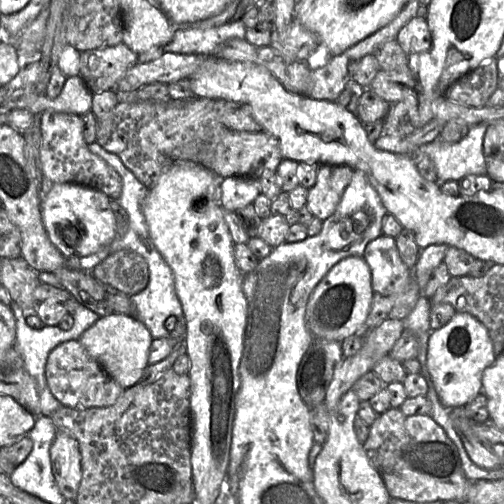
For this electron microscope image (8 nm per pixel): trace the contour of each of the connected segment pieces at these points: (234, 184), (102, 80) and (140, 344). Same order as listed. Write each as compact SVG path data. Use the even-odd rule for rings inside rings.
M230 176L220 179L220 203L230 212L253 204L260 193L258 178Z
M123 43L80 53L80 75L93 94L115 90L127 71L138 63L138 54Z
M124 314L100 317L79 339L87 353L124 389L139 383L144 369L149 365L152 340L144 323Z

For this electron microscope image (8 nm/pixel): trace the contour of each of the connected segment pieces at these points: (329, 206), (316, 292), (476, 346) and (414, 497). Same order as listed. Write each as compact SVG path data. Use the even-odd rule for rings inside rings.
M319 164L316 182L307 196L307 206L315 217L324 221L335 212L353 172L348 165Z
M363 257L344 258L325 274L311 293L305 310L306 327L314 338L342 342L365 328L373 295L371 270Z
M456 312L445 326L431 331L427 371L440 403L445 408L465 407L482 392L482 374L496 358L487 328L468 313Z
M390 408L370 426L363 448L391 498L418 503L466 501L472 481L464 473L457 447L430 415L406 416L399 408Z

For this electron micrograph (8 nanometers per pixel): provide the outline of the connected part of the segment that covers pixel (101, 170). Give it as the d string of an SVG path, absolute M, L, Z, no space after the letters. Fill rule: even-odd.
M47 111L40 115L41 147L40 162L43 178L53 183L74 183L94 188L106 194L111 200L121 195L122 179L119 174L99 156L88 149L79 115Z

